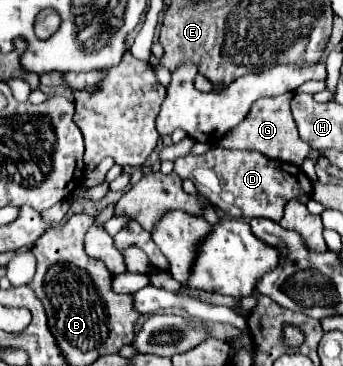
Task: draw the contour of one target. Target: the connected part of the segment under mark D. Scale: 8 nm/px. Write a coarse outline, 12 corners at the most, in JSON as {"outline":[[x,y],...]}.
{"outline":[[216,147],[174,173],[232,217],[280,221],[308,203],[298,165]]}

